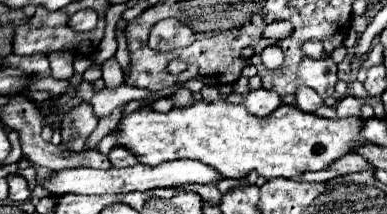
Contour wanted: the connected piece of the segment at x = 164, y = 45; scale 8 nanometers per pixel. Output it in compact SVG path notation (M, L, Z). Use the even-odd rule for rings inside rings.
M167 18L167 20L161 20L157 28L151 30L149 44L153 50L166 52L188 47L194 41L195 34L185 24L181 24L179 20Z

